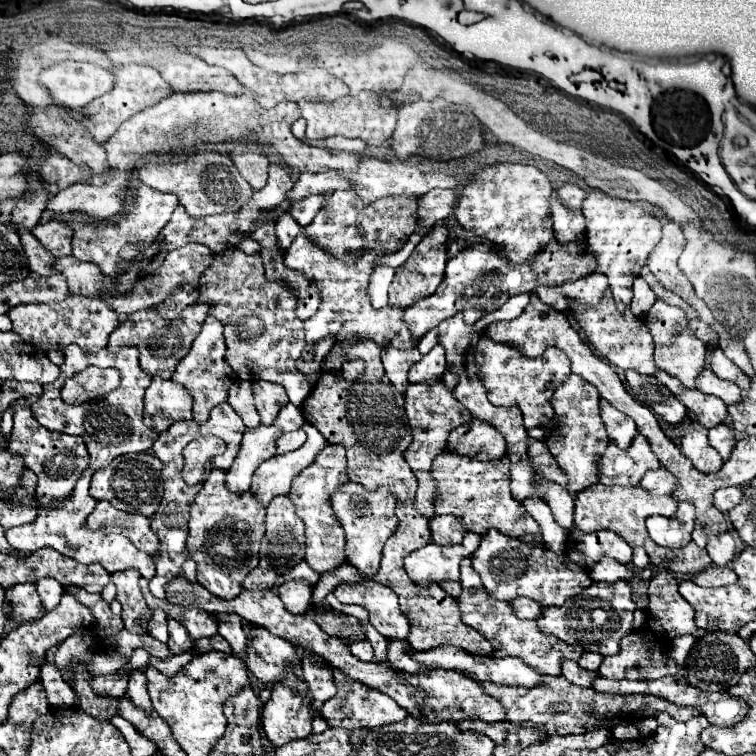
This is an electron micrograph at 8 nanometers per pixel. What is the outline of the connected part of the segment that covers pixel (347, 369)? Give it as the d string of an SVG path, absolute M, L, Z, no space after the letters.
M349 360L349 362L343 362L343 378L345 380L355 380L357 376L361 376L365 368L365 362L363 360Z

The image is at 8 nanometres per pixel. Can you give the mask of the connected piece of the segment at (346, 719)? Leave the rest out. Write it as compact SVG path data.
M333 668L333 676L335 676L335 684L337 684L337 694L321 706L321 714L325 716L325 720L329 720L329 726L347 728L347 730L355 728L355 726L377 728L377 726L401 722L401 720L405 720L405 716L409 716L409 712L405 712L405 708L397 706L397 702L393 702L383 692L377 692L377 690L369 688L367 684L361 684L359 680L349 680L349 676L345 676L341 672L341 668Z

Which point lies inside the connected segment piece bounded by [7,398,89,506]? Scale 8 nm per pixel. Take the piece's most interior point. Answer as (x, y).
(58, 459)

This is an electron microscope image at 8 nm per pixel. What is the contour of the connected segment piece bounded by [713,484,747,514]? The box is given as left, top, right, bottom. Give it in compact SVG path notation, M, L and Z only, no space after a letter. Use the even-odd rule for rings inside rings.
M737 484L737 486L729 486L729 488L721 488L715 492L715 500L713 504L721 510L721 512L729 512L733 506L737 506L741 500L743 500L743 494L745 494L745 484Z

